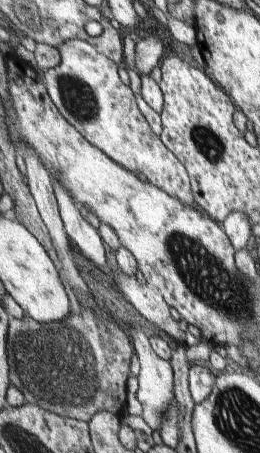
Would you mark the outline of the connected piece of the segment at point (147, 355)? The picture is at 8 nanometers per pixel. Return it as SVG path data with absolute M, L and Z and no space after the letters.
M125 325L130 330L133 346L140 362L139 388L135 394L142 404L143 420L157 431L160 414L174 402L174 372L169 361L163 360L153 349L139 325Z

